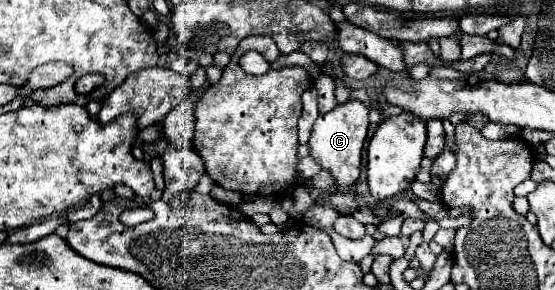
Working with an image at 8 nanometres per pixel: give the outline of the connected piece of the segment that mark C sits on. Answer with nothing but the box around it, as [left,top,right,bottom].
[310,100,368,186]

